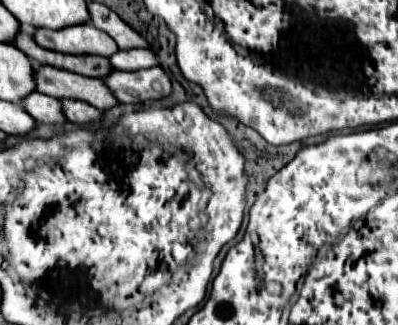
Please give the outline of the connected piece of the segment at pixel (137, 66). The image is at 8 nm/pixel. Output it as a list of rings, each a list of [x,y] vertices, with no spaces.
[[[134,48],[134,50],[120,50],[116,52],[110,62],[114,64],[114,68],[118,70],[142,70],[142,68],[152,68],[152,66],[160,66],[158,56],[152,50],[144,50],[144,48]]]

